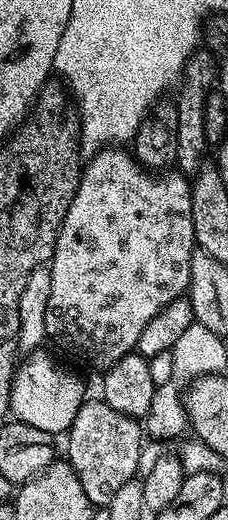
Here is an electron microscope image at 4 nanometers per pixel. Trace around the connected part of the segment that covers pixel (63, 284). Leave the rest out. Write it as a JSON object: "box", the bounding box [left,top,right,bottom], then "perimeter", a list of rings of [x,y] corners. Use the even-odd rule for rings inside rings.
{"box":[42,148,197,372],"perimeter":[[[105,148],[91,155],[83,163],[80,172],[80,183],[74,192],[74,200],[70,200],[70,208],[62,220],[62,228],[58,232],[56,247],[50,259],[50,298],[42,307],[44,313],[44,330],[48,338],[68,358],[81,362],[84,366],[93,366],[97,372],[103,372],[118,364],[122,356],[133,353],[138,344],[138,336],[142,336],[142,328],[162,312],[176,298],[185,297],[190,284],[190,260],[192,251],[197,249],[192,223],[192,188],[189,179],[179,172],[164,172],[153,176],[145,170],[135,157],[124,148]]]}

